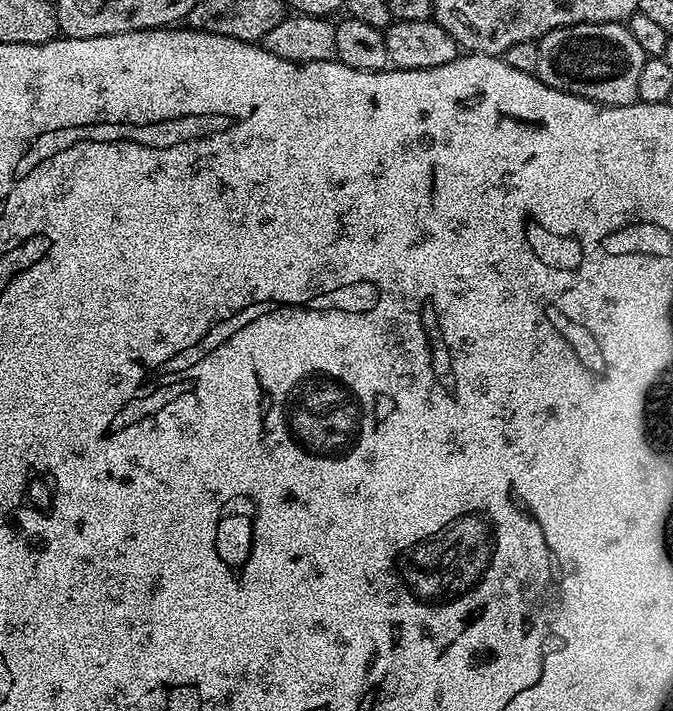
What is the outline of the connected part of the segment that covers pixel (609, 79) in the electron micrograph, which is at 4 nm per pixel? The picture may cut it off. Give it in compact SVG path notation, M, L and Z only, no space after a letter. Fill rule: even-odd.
M627 23L571 24L550 30L538 41L538 70L542 83L575 96L585 96L597 104L637 103L638 77L646 59Z

